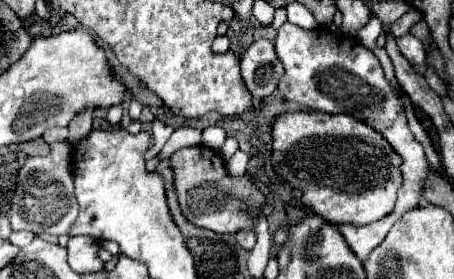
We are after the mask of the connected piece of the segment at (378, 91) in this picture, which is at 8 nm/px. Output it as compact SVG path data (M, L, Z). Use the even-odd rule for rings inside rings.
M286 22L276 36L276 54L284 64L284 76L280 78L280 92L286 100L294 100L302 106L320 112L344 112L348 116L358 118L360 122L372 126L378 134L382 134L388 144L402 158L402 186L398 190L396 208L384 218L370 222L368 226L354 224L338 224L340 234L344 236L350 250L364 260L388 234L392 224L408 210L414 210L422 202L422 192L426 178L430 174L430 166L424 154L424 146L414 138L408 128L406 108L390 82L384 76L384 70L378 58L356 40L350 40L344 34L330 34L324 28L304 30Z

